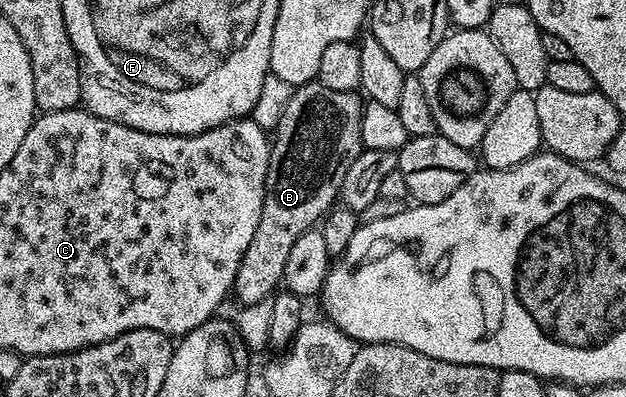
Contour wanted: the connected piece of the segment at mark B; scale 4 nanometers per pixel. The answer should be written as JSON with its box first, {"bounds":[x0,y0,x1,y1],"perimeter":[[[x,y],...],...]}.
{"bounds":[232,80,363,303],"perimeter":[[[316,80],[294,89],[291,100],[283,112],[283,120],[279,120],[271,138],[263,216],[259,216],[259,228],[255,228],[255,237],[251,239],[251,244],[247,244],[247,252],[243,252],[239,272],[233,281],[232,293],[235,298],[237,294],[238,303],[263,302],[272,299],[273,295],[278,293],[287,268],[287,255],[291,252],[295,240],[299,240],[303,232],[314,229],[338,201],[347,171],[351,169],[351,164],[355,164],[363,149],[362,105],[363,98],[360,93],[337,92],[335,88],[327,88]]]}

